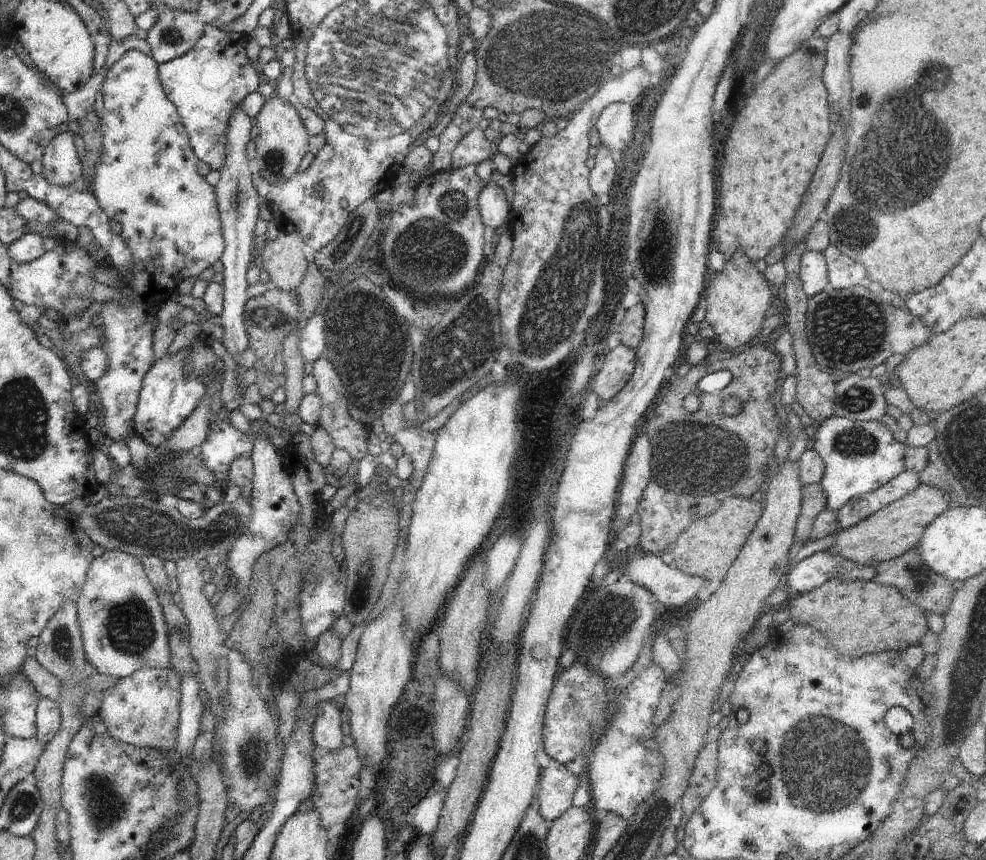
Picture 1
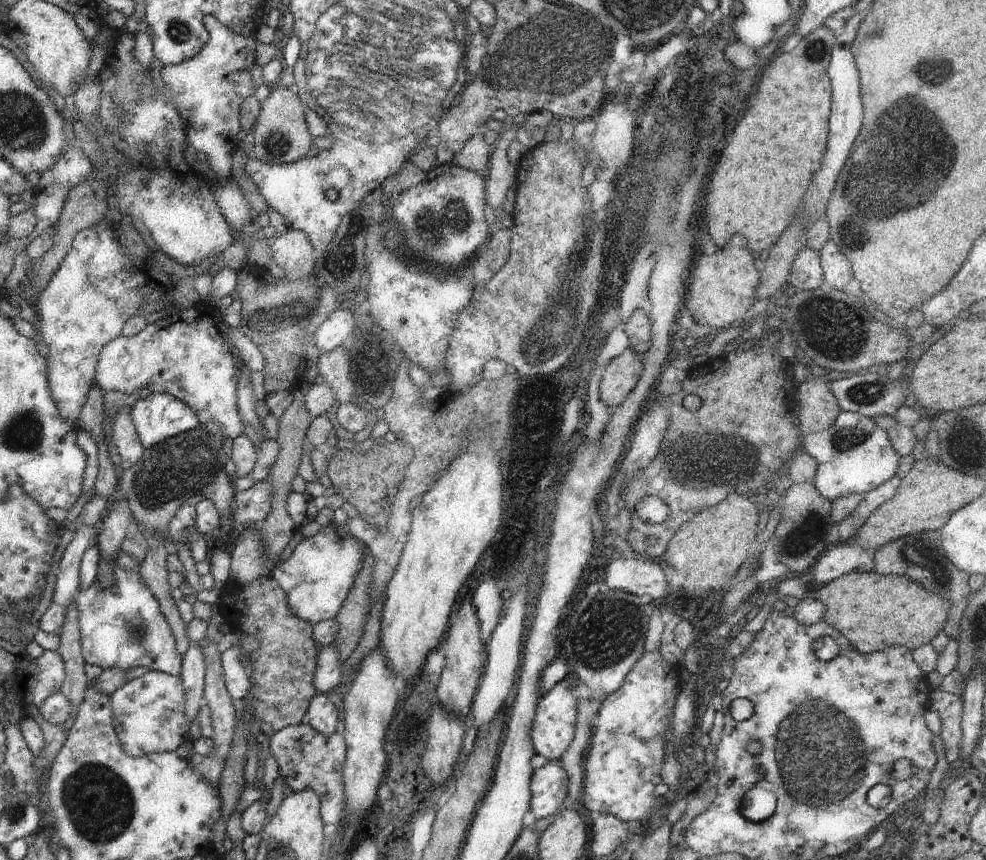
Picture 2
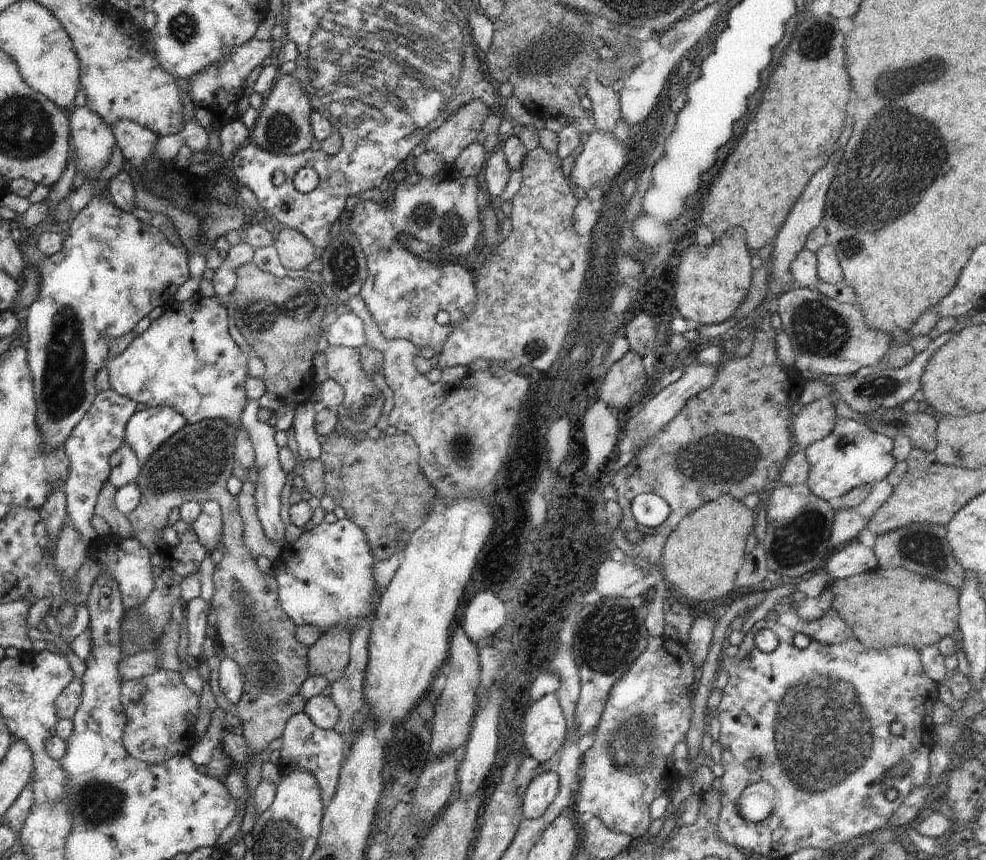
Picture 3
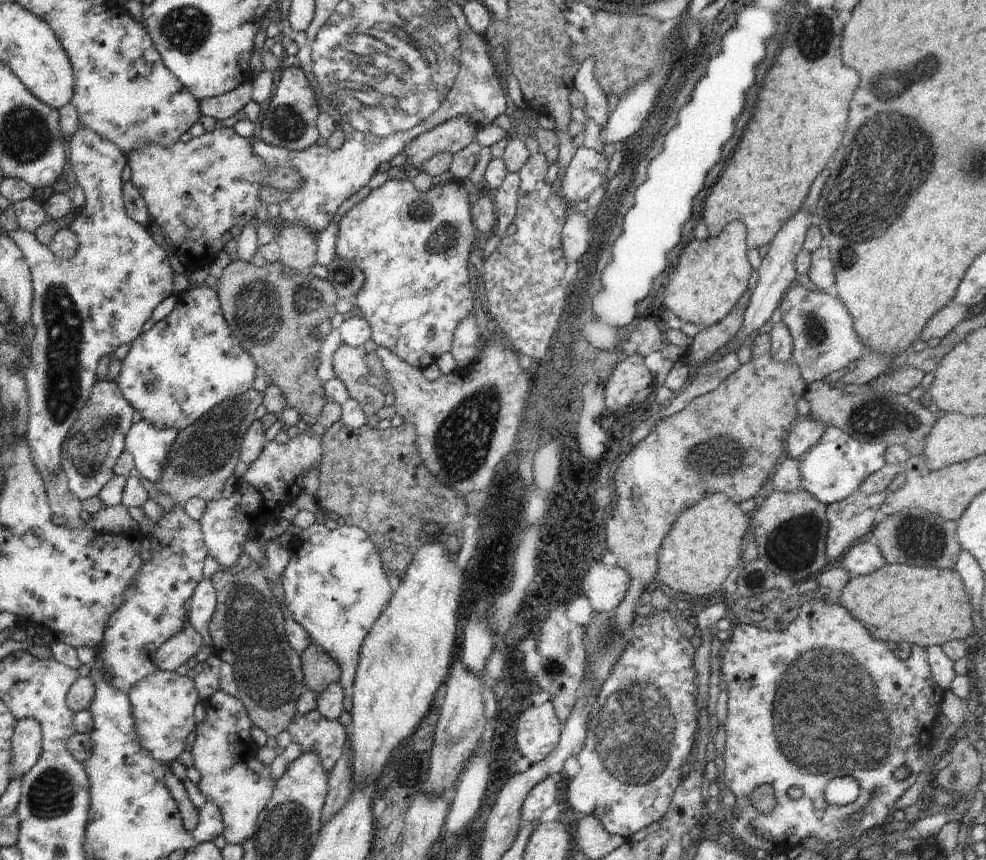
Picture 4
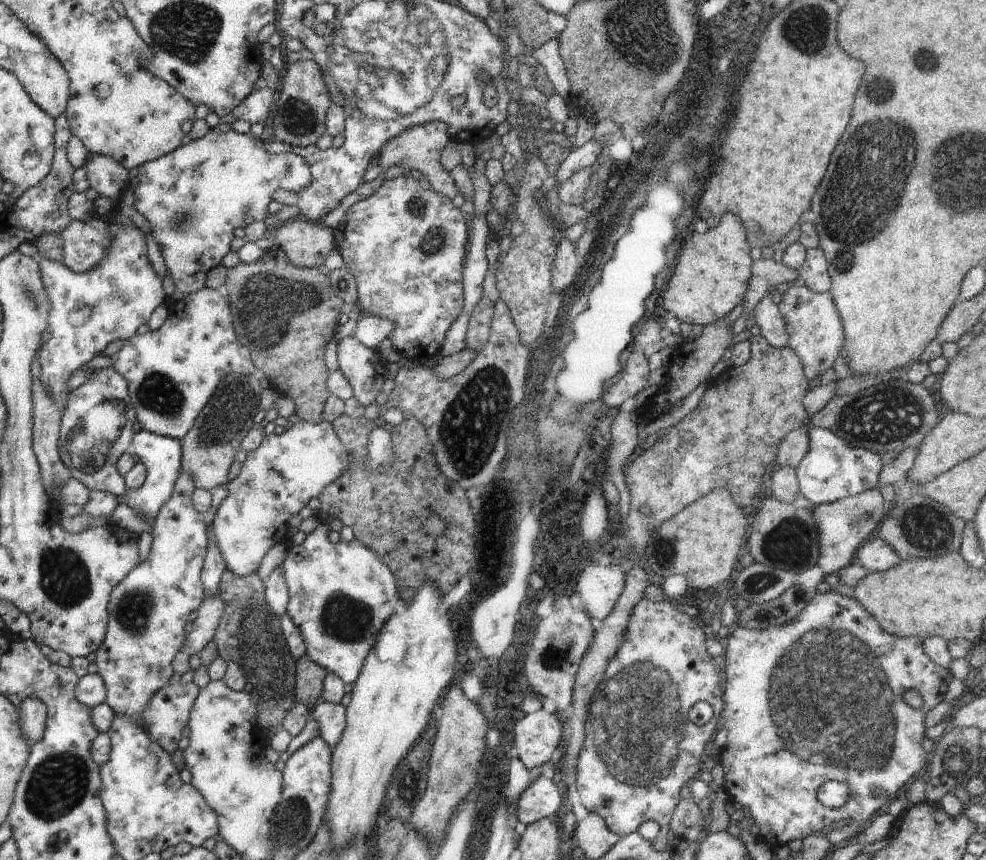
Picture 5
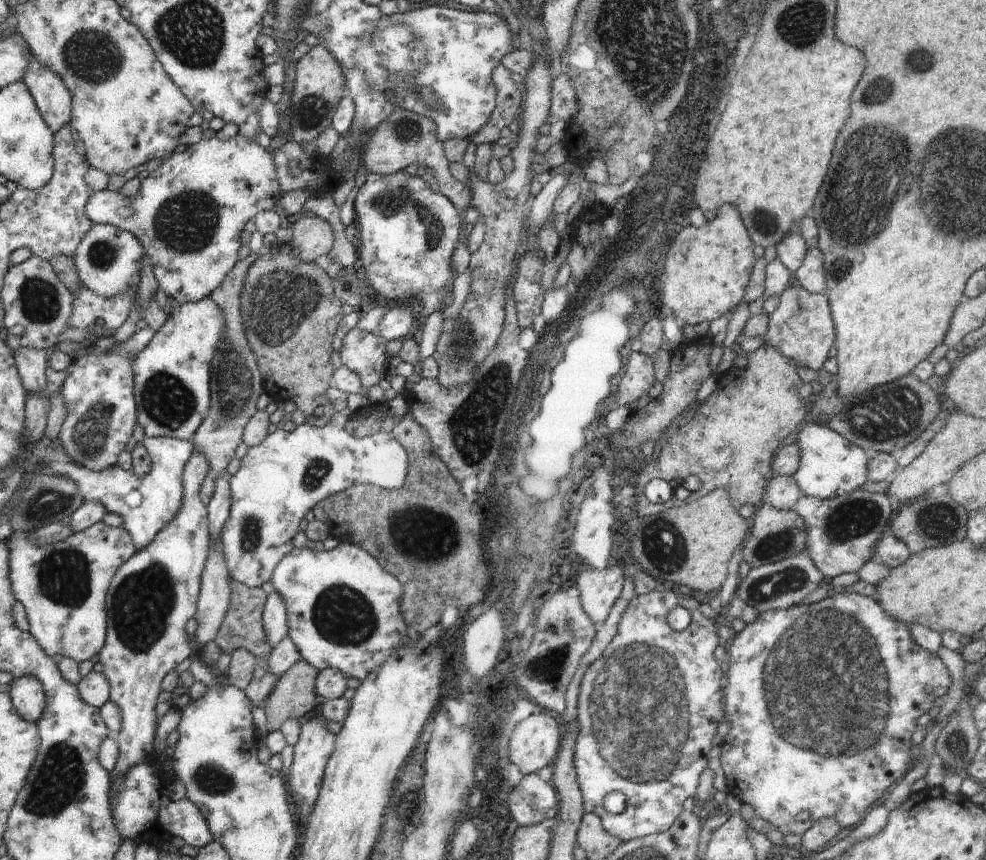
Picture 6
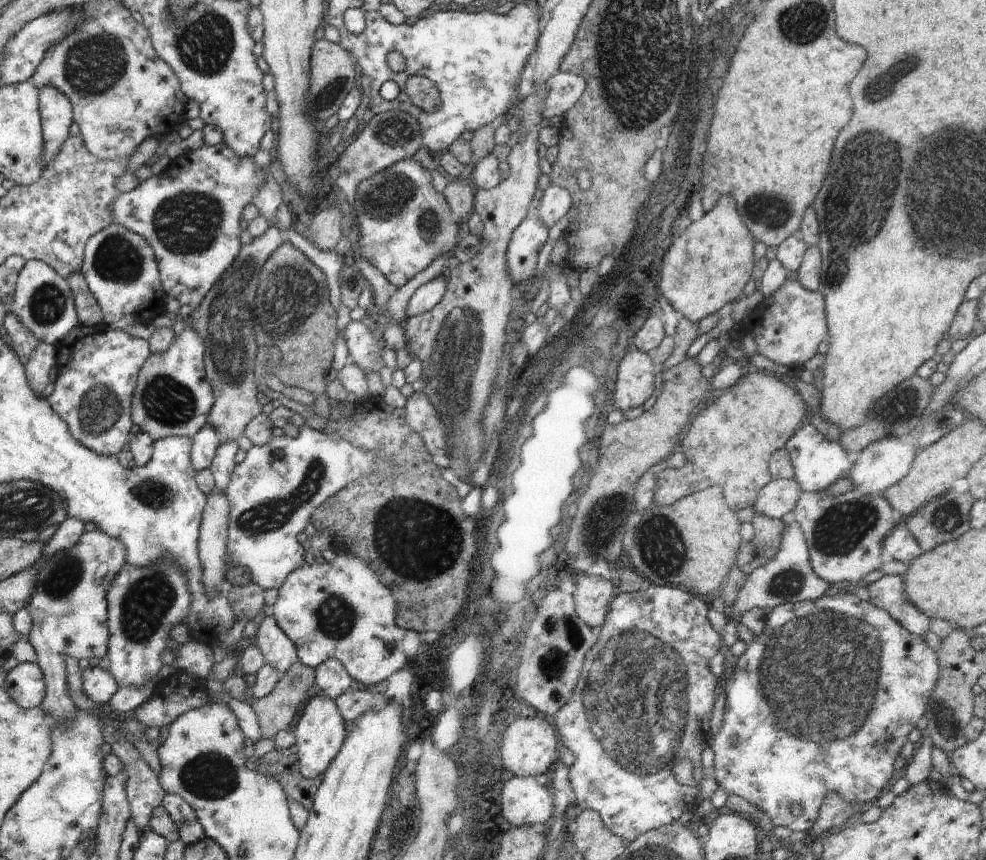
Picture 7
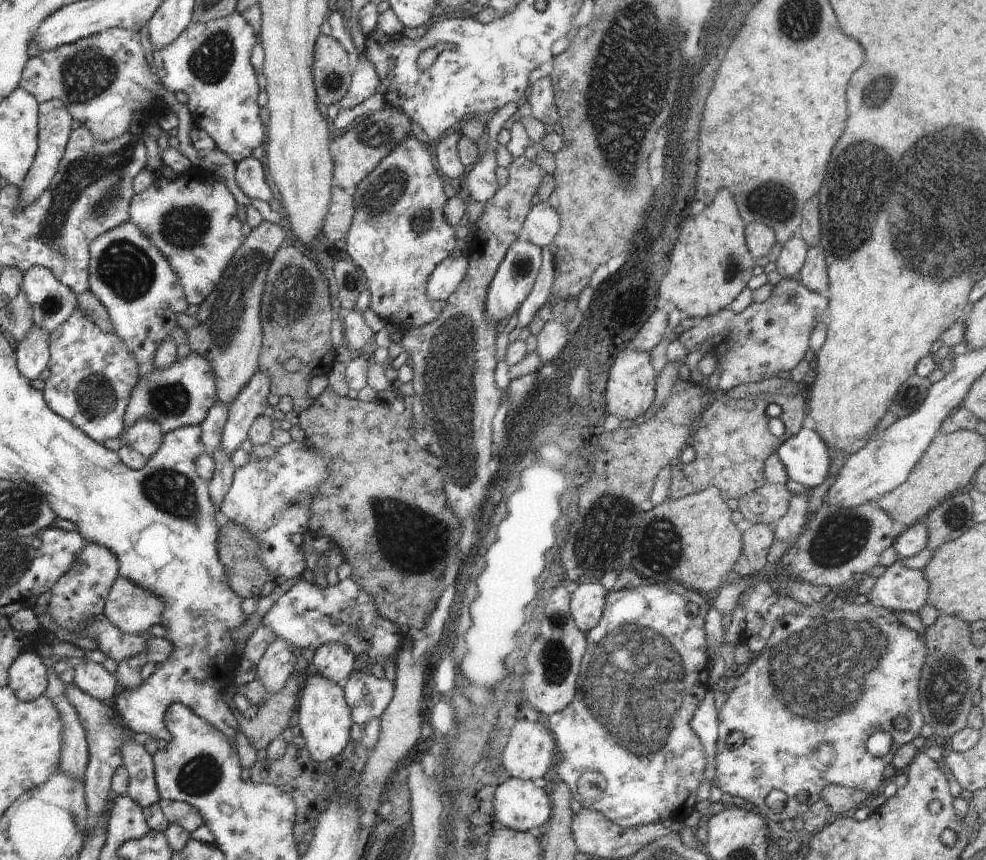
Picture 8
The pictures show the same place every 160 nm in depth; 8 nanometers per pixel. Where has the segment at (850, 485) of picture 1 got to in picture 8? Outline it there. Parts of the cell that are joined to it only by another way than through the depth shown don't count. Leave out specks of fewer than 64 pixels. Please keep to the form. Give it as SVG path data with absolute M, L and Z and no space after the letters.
M802 427L778 447L777 455L790 479L813 489L828 476L831 454L814 429Z

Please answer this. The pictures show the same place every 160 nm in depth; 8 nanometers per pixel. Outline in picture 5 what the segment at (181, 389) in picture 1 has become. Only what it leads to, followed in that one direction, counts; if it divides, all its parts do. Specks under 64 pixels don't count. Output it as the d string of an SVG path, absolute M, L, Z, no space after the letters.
M141 430L132 437L130 452L143 462L146 469L146 480L137 489L126 488L121 497L116 497L118 504L124 504L141 515L153 528L161 506L172 498L176 481L181 473L181 441Z

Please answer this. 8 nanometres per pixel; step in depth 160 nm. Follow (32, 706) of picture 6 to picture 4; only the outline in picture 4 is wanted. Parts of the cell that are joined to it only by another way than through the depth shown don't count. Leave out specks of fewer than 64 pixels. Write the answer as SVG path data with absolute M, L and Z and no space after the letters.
M26 717L16 723L10 741L13 756L11 780L16 775L23 777L36 764L42 754L42 739L41 726L35 718Z

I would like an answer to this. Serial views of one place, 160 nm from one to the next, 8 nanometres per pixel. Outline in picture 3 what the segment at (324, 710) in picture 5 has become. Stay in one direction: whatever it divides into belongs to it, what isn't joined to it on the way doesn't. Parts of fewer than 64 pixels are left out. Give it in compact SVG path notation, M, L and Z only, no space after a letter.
M302 711L287 720L280 740L283 744L277 763L280 774L284 776L290 771L298 769L311 772L321 788L321 797L326 806L337 789L339 774L343 767L346 746L342 736L334 729L323 729L316 726Z

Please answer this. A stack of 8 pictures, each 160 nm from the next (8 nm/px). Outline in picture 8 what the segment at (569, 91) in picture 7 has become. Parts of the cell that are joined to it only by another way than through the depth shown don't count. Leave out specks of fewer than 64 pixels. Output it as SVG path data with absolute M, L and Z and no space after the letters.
M550 76L536 80L528 88L527 101L530 103L531 116L548 126L559 121L555 103L555 90Z

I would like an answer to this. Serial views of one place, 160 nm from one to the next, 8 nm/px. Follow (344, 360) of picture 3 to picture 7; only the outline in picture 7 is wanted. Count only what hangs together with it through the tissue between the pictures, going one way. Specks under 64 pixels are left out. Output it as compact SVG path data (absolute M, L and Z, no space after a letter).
M350 321L346 326L343 337L349 350L350 360L356 363L364 372L379 373L384 367L381 351L383 343L377 342L368 327L361 321Z

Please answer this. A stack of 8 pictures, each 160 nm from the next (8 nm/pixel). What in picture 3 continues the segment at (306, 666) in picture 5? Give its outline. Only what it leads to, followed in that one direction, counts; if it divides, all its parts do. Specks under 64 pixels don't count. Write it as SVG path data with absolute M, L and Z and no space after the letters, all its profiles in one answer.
M347 626L332 627L312 645L307 647L307 669L310 675L324 677L329 686L332 686L342 675L348 666L351 647L351 634Z

